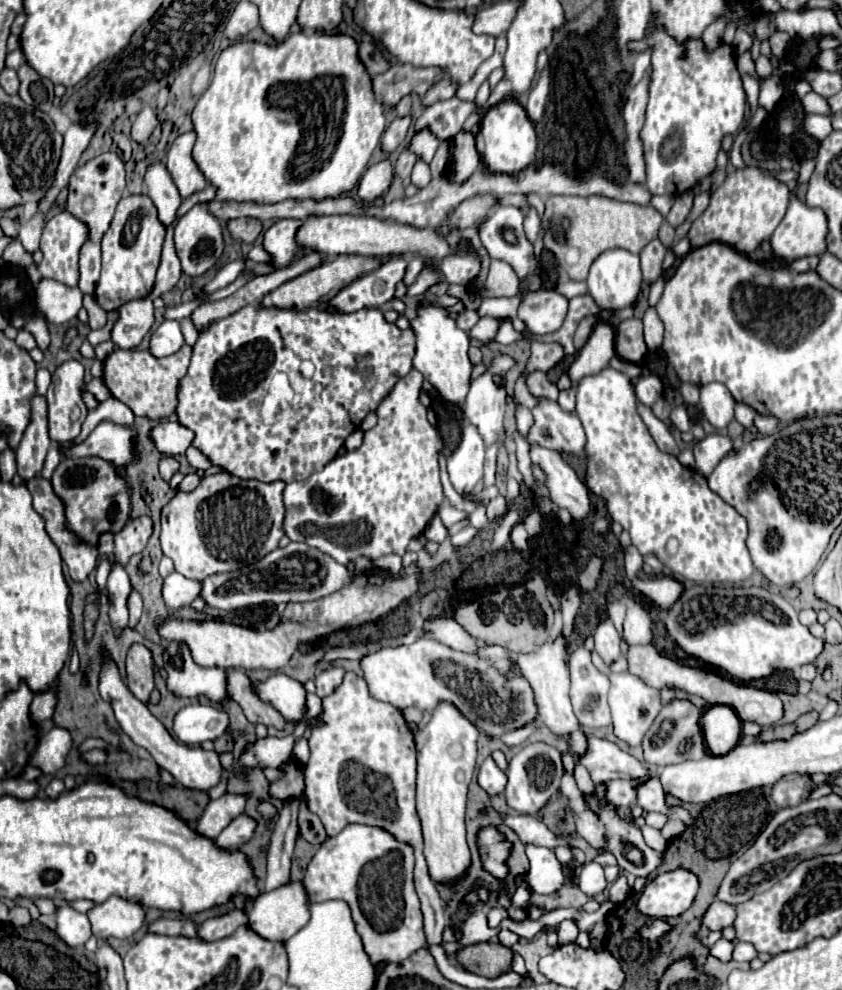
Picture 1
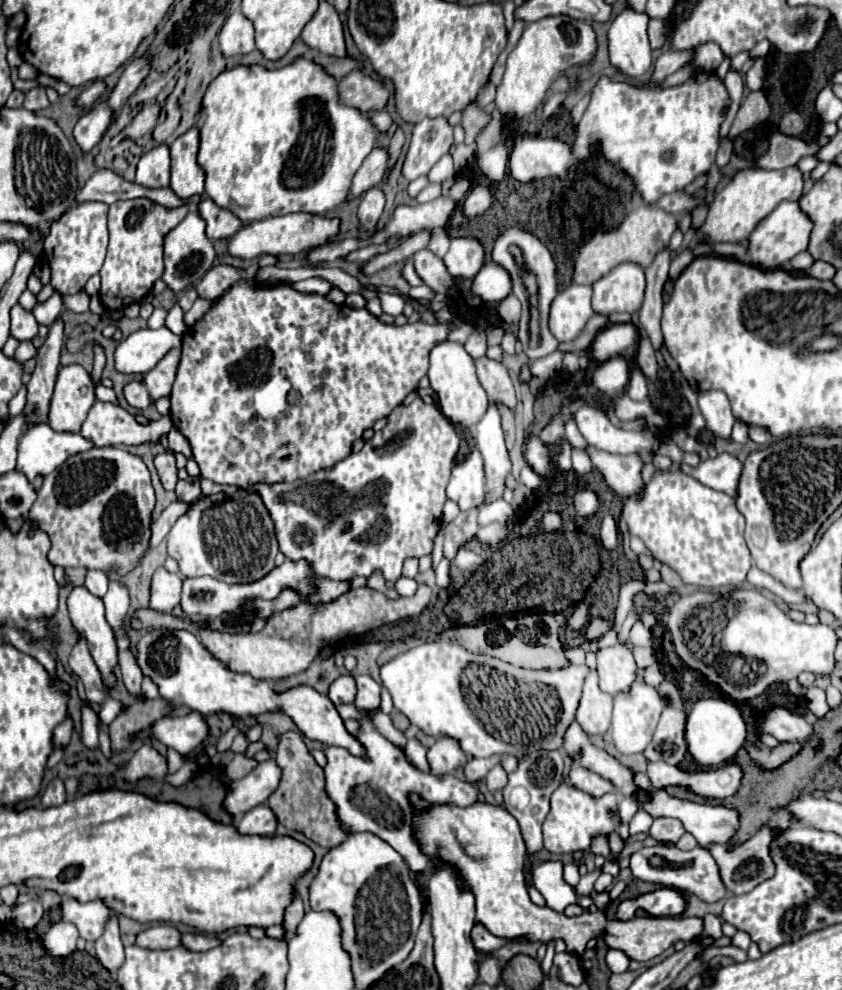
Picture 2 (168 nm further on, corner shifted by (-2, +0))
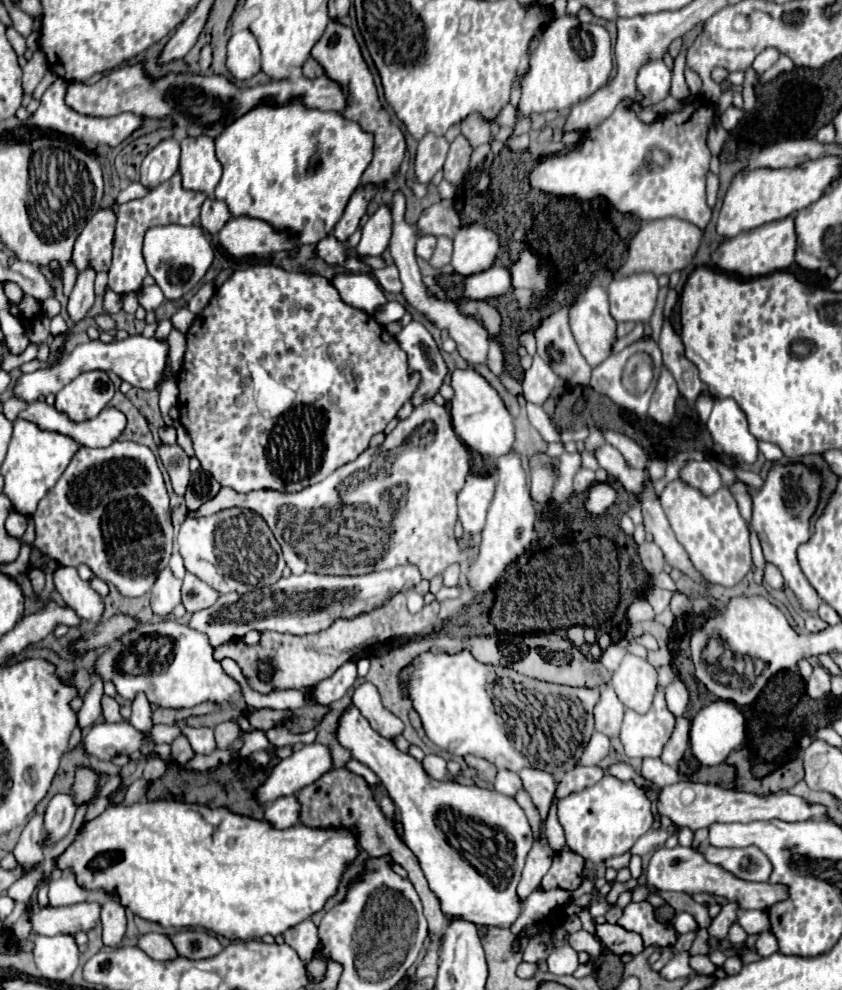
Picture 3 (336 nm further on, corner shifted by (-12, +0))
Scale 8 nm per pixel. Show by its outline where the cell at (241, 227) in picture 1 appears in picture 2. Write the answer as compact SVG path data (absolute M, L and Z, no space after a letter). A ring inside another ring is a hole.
M210 198L202 200L202 204L198 206L198 212L206 220L206 234L212 240L218 240L218 238L228 240L230 236L234 236L234 232L238 232L238 228L244 228L244 222L238 220L236 214L226 212L224 208L218 208Z

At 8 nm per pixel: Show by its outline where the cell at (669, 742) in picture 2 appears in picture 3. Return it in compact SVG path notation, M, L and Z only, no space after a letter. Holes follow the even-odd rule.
M678 718L676 730L674 730L670 742L664 746L664 752L662 752L664 764L676 768L678 762L682 760L686 748L688 748L688 740L690 740L690 722L686 718Z

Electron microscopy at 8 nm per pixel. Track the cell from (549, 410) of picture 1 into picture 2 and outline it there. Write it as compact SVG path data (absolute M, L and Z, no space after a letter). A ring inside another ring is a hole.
M586 446L584 452L590 456L592 464L602 472L606 484L620 496L636 494L642 486L642 462L636 454L614 456L610 452L602 452L596 446Z

